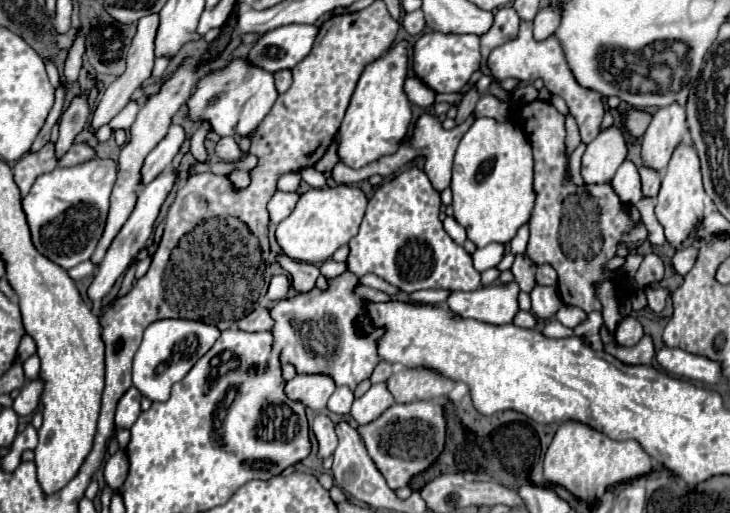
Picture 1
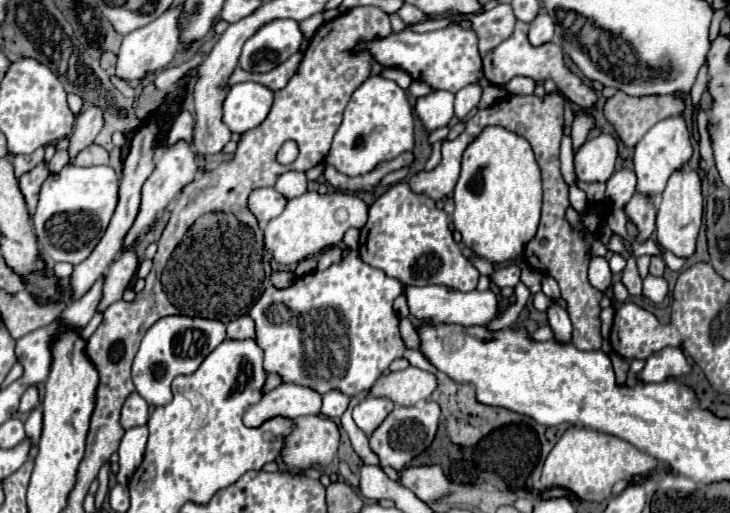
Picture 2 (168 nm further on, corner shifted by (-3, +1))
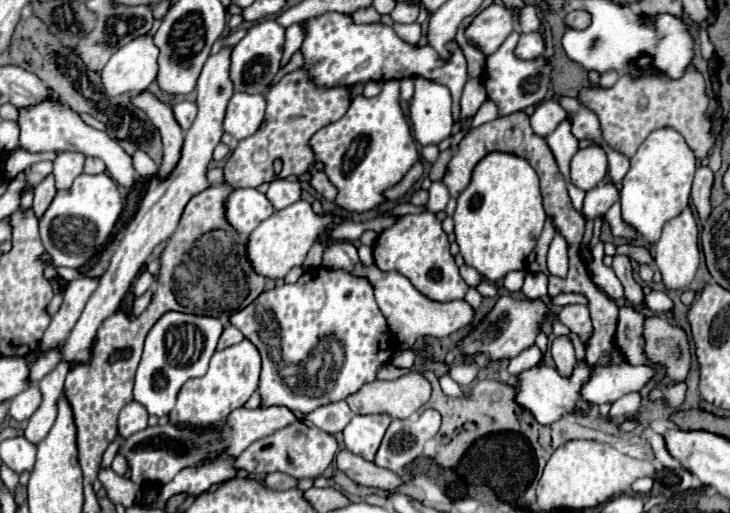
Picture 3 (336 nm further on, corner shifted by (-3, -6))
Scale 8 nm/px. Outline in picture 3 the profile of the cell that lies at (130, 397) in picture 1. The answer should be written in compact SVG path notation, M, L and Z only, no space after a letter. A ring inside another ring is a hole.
M133 400L119 412L119 434L123 438L129 438L143 428L147 428L147 410Z

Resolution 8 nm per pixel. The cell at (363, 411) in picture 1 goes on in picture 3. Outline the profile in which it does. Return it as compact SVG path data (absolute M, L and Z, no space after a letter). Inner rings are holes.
M385 414L353 416L353 420L343 430L345 448L349 452L359 454L365 460L373 462L377 448L385 436L385 430L389 424L391 424L391 418Z

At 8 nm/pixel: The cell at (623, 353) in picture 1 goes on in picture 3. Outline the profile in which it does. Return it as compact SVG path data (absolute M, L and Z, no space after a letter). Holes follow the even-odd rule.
M629 394L629 396L619 398L619 400L611 406L609 418L625 418L625 416L633 416L633 414L637 412L637 408L639 408L639 402L641 402L639 394Z

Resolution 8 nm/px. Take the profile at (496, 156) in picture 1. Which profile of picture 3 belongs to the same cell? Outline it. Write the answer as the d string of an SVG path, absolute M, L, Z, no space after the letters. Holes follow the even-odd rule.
M503 152L487 154L475 166L471 184L457 198L457 210L453 214L453 220L455 220L457 244L461 248L461 256L463 256L465 264L473 266L485 280L497 282L497 280L505 278L507 272L525 268L525 260L531 254L531 250L535 248L535 242L545 224L545 210L541 204L537 172L531 168L531 164L525 158L519 158L513 154L503 154Z

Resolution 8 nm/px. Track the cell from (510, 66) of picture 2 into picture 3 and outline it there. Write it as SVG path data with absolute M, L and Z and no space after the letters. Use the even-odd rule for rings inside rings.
M513 32L501 44L501 48L495 54L487 56L487 68L483 72L487 98L497 104L499 118L509 116L513 112L521 112L521 110L525 110L529 106L537 106L547 94L547 82L549 82L551 66L543 58L537 58L537 60L521 60L521 58L517 58L513 54L513 48L517 46L517 40L519 40L519 34Z

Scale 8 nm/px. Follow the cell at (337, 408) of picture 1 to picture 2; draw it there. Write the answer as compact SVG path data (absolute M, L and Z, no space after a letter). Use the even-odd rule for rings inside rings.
M333 389L333 391L329 391L329 393L323 395L321 413L323 413L325 417L329 417L329 419L339 419L339 417L345 413L347 405L349 405L349 397L347 397L345 393Z

